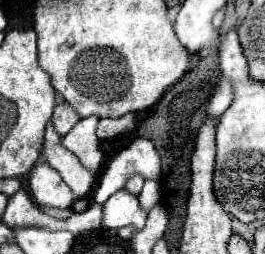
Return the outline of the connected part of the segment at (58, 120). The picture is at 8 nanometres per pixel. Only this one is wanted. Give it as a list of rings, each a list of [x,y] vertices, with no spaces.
[[[67,102],[57,104],[57,106],[55,106],[55,112],[53,112],[53,118],[51,118],[51,122],[53,122],[53,126],[55,126],[55,130],[57,130],[59,136],[65,136],[79,120],[81,120],[79,114],[77,114],[75,108],[73,108],[71,104],[67,104]]]

